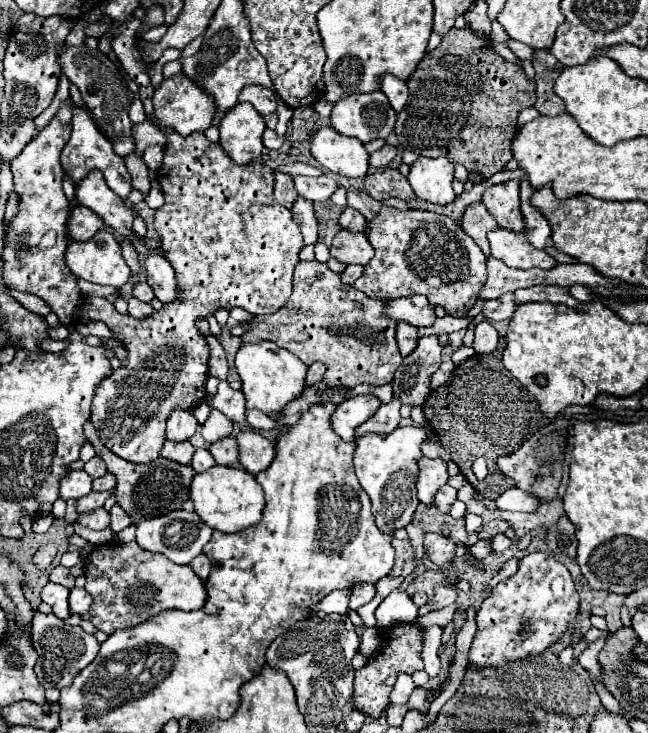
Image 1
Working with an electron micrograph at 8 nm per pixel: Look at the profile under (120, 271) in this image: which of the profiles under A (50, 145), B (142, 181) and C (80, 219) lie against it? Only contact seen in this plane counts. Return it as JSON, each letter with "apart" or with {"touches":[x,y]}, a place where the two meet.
{"A":{"touches":[66,263]},"B":"apart","C":{"touches":[90,237]}}

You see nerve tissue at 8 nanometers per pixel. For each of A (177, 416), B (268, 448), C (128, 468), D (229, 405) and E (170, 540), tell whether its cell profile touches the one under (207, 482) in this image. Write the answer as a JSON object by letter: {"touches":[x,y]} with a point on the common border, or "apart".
{"A":"apart","B":{"touches":[246,470]},"C":{"touches":[190,485]},"D":"apart","E":{"touches":[203,520]}}

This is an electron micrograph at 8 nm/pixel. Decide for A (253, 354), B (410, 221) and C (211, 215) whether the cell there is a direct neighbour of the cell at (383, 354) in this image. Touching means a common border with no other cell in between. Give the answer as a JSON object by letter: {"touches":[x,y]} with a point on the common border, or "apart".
{"A":{"touches":[279,347]},"B":{"touches":[367,295]},"C":{"touches":[288,297]}}

